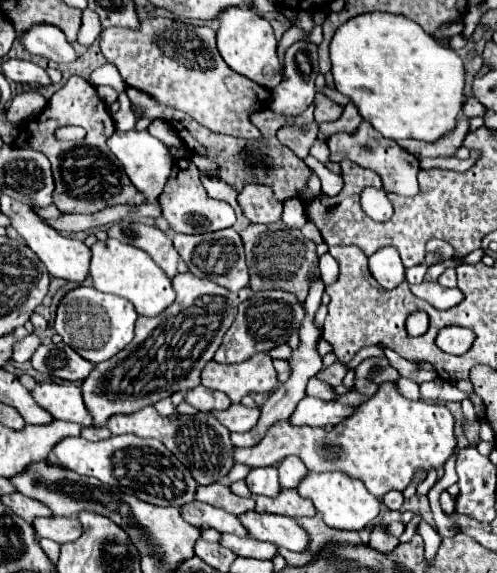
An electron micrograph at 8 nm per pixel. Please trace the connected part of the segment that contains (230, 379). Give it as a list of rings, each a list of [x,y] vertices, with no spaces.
[[[265,352],[253,354],[249,360],[239,364],[221,364],[211,360],[201,374],[203,386],[225,392],[235,404],[251,392],[271,392],[277,382],[279,378],[273,368],[273,360]]]

